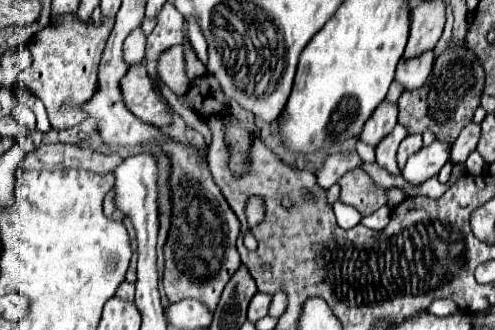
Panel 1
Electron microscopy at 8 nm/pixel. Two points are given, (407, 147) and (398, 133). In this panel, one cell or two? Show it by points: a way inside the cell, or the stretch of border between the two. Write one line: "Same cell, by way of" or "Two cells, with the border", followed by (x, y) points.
Two cells, with the border (402, 170), (398, 167), (397, 164), (397, 150), (400, 146), (400, 143), (405, 139), (406, 134)

